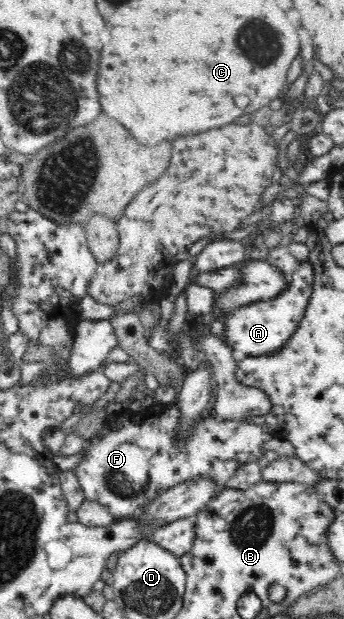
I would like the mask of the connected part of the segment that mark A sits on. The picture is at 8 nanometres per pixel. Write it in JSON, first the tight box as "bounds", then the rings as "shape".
{"bounds":[223,262,314,357],"shape":[[[301,262],[297,270],[289,277],[286,289],[274,299],[245,305],[229,314],[225,320],[225,337],[223,341],[238,356],[259,357],[279,353],[295,329],[299,327],[313,289],[314,277],[311,262]]]}

